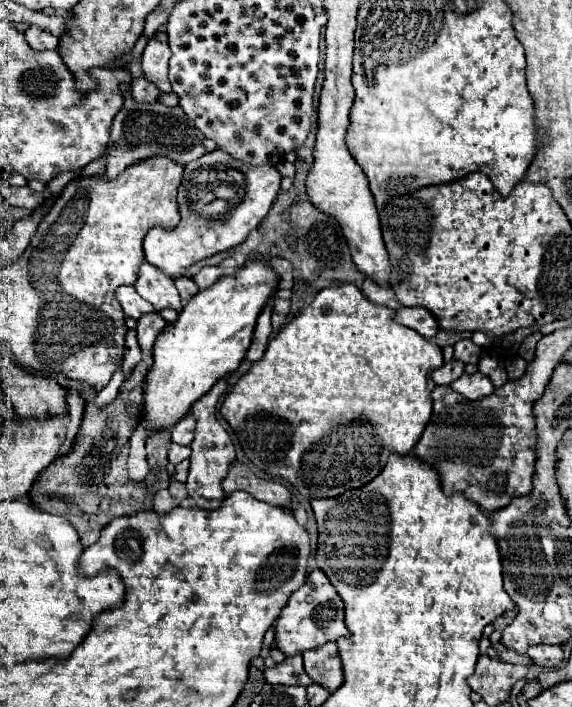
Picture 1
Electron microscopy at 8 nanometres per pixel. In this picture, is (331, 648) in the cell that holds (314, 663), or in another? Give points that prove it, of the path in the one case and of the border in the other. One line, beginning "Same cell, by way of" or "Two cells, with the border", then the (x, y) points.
Same cell, by way of (321, 656)

